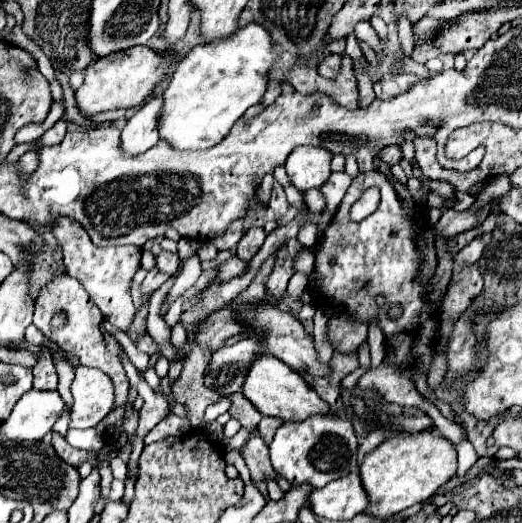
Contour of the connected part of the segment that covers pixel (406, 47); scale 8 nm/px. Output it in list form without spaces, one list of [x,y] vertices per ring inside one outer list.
[[[399,16],[399,40],[401,40],[401,48],[405,56],[411,56],[411,22],[407,20],[407,16]]]

